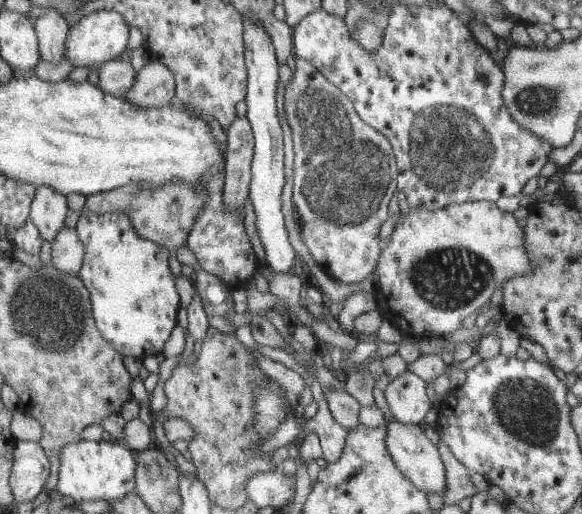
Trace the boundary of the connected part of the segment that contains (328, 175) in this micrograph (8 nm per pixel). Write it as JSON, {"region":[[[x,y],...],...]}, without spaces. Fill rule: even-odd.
{"region":[[[296,58],[295,65],[295,74],[293,74],[293,78],[286,86],[284,108],[286,113],[285,123],[290,125],[292,129],[291,136],[293,137],[293,141],[295,141],[295,163],[293,163],[293,171],[295,177],[294,183],[295,185],[299,185],[299,191],[294,190],[293,192],[293,205],[301,209],[301,219],[304,221],[304,233],[301,233],[301,235],[303,235],[303,241],[309,248],[313,259],[323,269],[325,275],[337,282],[343,282],[345,285],[359,284],[369,277],[369,275],[376,273],[375,267],[383,248],[383,240],[379,238],[379,228],[389,217],[388,202],[398,188],[396,156],[393,154],[389,140],[379,133],[375,127],[371,127],[371,124],[367,123],[359,115],[354,100],[338,84],[331,83],[331,80],[327,79],[327,76],[323,75],[323,72],[319,71],[319,68],[316,68],[309,60]]]}

